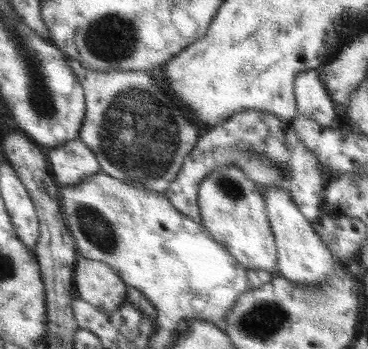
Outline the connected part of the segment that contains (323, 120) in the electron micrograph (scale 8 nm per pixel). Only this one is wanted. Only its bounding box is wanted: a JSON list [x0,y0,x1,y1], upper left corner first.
[294,70,342,128]

